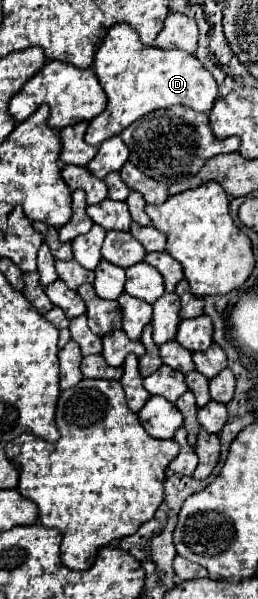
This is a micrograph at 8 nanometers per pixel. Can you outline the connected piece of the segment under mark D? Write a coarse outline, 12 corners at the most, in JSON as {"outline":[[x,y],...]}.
{"outline":[[114,25],[94,65],[108,95],[86,143],[174,105],[210,111],[214,77],[190,53]]}

